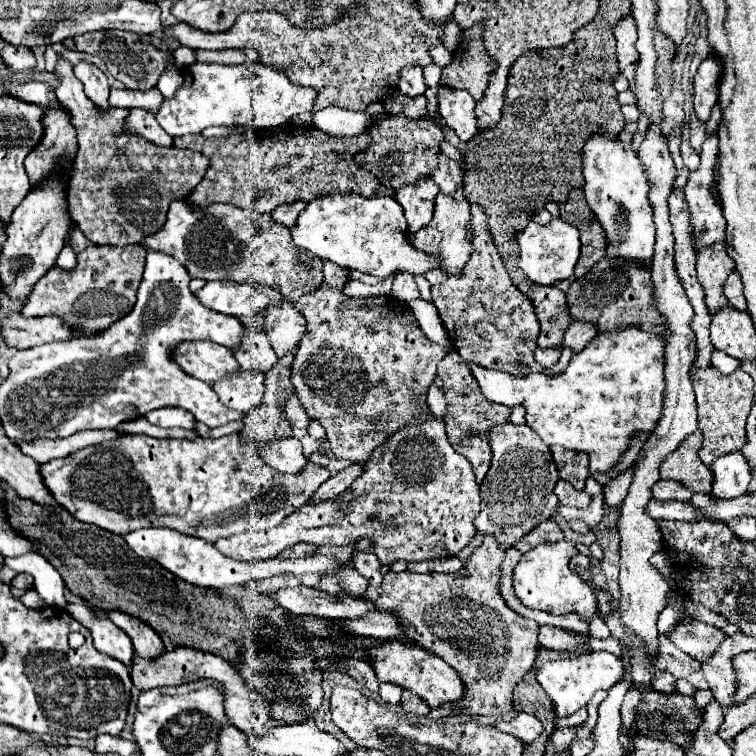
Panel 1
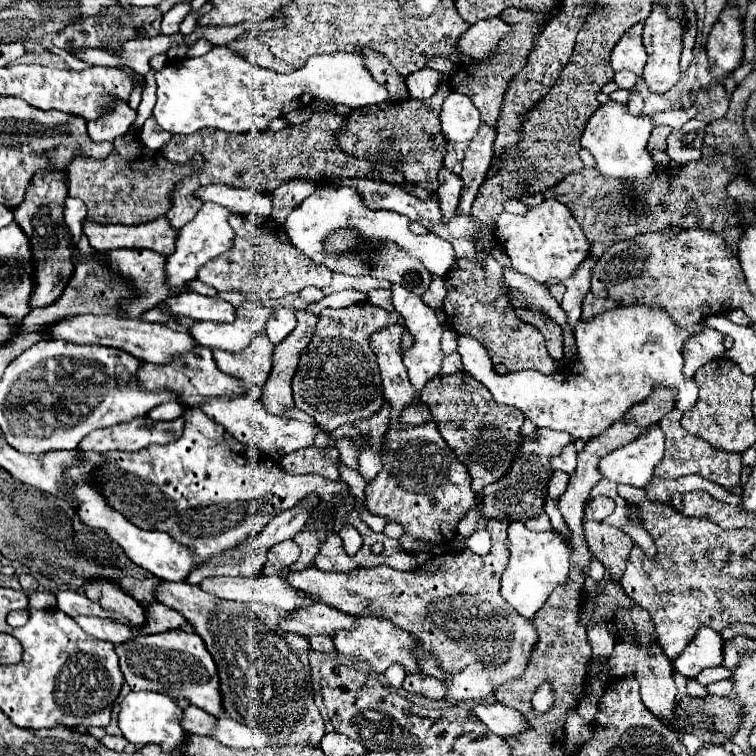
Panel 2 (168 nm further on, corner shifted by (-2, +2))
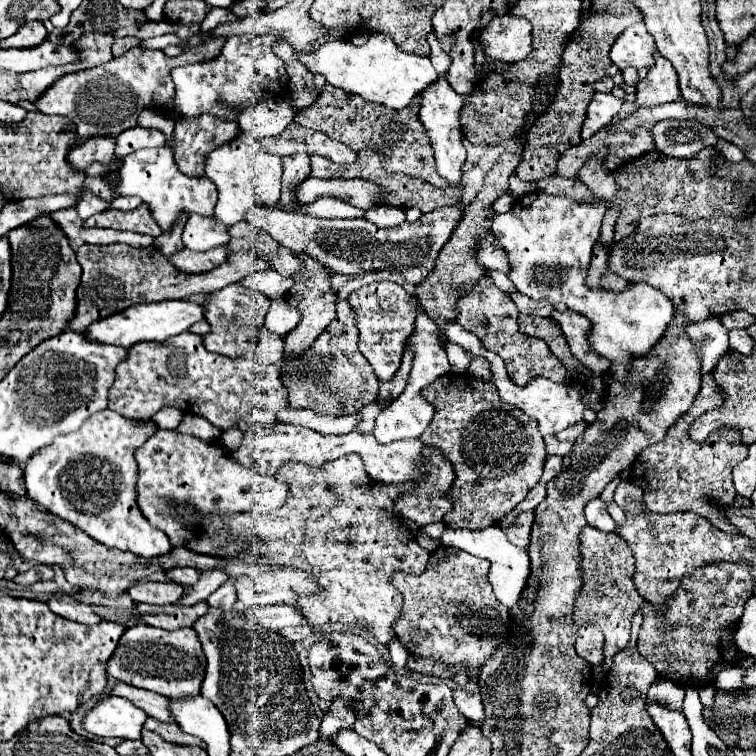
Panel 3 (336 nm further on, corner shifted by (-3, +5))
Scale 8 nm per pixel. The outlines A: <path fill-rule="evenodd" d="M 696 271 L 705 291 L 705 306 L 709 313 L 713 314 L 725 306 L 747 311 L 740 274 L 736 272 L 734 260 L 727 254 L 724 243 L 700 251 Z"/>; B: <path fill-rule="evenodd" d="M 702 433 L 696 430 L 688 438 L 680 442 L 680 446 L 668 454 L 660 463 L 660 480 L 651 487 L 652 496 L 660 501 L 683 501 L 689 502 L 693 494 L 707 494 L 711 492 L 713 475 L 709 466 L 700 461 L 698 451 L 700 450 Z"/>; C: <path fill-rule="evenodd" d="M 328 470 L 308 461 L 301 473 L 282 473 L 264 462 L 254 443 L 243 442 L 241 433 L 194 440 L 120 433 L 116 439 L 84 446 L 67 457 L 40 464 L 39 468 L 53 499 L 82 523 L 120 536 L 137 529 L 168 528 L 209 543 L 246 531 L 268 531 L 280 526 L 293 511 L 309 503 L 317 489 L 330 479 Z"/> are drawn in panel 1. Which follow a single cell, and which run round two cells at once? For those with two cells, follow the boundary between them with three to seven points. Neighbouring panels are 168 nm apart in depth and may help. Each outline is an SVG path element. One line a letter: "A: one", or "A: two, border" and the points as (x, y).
A: two, border (734, 269), (728, 275), (722, 288), (723, 295), (729, 305)
B: two, border (660, 479), (677, 480), (692, 494)
C: one

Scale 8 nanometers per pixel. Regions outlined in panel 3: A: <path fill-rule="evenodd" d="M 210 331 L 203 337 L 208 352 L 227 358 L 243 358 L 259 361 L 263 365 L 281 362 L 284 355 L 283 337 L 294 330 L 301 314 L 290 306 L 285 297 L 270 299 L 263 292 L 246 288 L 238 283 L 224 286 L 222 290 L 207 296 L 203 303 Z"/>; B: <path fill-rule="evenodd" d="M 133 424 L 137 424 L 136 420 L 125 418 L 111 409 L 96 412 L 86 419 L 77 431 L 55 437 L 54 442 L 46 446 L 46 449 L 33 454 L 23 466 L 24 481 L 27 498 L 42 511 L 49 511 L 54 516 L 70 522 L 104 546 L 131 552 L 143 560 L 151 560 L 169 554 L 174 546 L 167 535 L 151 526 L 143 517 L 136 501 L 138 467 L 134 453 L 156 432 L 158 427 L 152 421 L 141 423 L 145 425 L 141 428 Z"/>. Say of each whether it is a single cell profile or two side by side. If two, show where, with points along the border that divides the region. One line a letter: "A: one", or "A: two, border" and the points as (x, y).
A: two, border (272, 299), (264, 315), (264, 325), (282, 337)
B: one

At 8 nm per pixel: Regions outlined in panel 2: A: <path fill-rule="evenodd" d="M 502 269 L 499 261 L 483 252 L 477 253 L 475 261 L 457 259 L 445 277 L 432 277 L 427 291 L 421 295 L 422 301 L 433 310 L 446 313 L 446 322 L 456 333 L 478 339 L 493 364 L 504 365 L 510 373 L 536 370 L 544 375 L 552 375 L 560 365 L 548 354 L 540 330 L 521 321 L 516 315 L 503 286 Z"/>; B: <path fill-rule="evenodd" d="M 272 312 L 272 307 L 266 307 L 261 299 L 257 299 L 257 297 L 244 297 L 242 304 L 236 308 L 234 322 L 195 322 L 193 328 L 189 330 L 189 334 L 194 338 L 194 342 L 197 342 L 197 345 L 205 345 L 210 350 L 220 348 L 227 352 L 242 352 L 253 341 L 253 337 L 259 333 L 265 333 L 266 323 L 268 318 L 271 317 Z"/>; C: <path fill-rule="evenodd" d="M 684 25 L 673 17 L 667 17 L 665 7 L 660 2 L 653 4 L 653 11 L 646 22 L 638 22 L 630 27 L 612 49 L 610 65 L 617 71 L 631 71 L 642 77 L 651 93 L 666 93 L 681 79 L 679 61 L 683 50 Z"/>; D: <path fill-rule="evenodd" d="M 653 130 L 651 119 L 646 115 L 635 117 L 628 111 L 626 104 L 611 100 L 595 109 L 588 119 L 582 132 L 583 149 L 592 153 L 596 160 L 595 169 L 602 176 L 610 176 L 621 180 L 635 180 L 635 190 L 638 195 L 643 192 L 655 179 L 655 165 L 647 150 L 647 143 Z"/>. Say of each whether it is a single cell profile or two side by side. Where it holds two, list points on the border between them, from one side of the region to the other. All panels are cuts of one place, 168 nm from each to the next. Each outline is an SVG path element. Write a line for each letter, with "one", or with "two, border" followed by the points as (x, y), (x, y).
A: two, border (444, 277), (444, 288), (446, 291), (442, 302), (443, 310)
B: one
C: two, border (643, 22), (641, 42), (645, 49), (646, 61), (641, 76)
D: one

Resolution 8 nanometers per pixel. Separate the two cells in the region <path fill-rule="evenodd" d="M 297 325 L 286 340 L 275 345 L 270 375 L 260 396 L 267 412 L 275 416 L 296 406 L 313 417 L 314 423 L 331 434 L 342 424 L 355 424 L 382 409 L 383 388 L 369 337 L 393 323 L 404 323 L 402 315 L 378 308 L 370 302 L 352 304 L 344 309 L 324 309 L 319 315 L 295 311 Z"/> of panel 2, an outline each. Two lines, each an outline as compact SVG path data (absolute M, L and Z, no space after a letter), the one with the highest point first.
M370 302L352 304L344 309L326 308L319 313L314 337L300 355L292 381L294 405L313 417L314 423L331 434L342 424L355 424L382 409L383 388L369 337L393 323L404 323L402 315L378 308Z
M305 310L295 311L297 325L293 332L290 333L286 340L281 341L281 344L275 345L275 349L272 355L272 367L270 375L264 384L260 396L262 405L267 409L267 412L275 416L283 416L283 414L294 408L294 399L292 392L292 381L297 371L298 364L300 362L300 355L304 351L305 347L310 343L312 337L314 337L314 331L319 321L319 315L311 313Z

